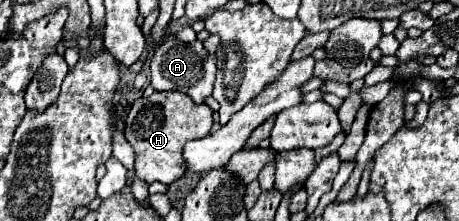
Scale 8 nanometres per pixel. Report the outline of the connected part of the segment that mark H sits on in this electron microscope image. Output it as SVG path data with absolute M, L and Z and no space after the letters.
M170 90L170 92L154 92L148 98L138 98L128 116L126 116L126 130L124 136L132 144L136 152L136 176L152 182L172 184L176 182L186 166L182 158L182 148L188 140L204 138L210 134L212 128L212 110L206 104L196 104L188 94Z

